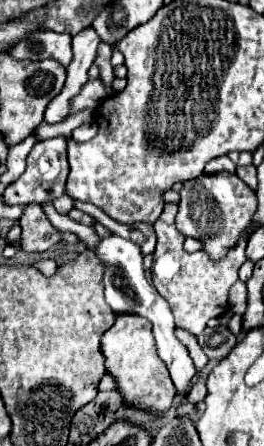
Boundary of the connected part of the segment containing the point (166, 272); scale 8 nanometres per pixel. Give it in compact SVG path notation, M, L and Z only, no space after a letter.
M166 204L160 218L154 222L158 244L152 262L152 284L158 294L170 304L172 314L176 318L176 326L198 336L206 328L206 322L210 318L222 316L228 310L228 290L238 280L238 270L246 262L244 248L248 232L238 238L238 244L230 248L224 258L212 260L208 252L190 254L184 250L184 236L178 232L174 216L176 204Z

